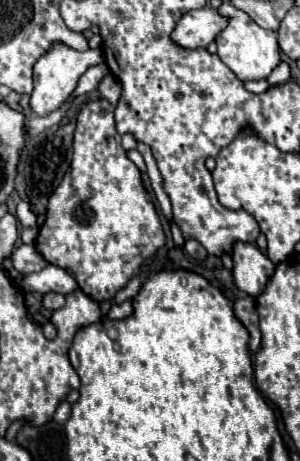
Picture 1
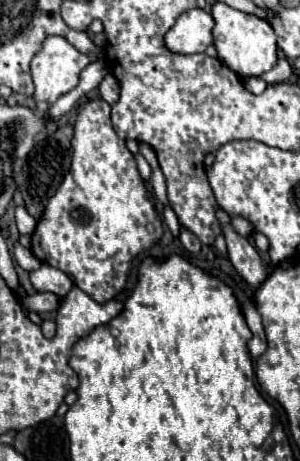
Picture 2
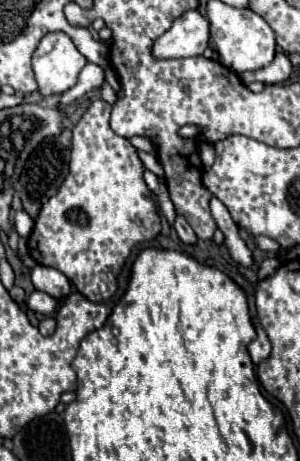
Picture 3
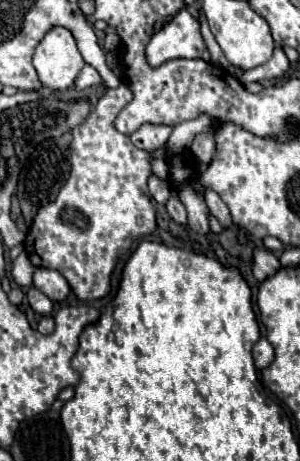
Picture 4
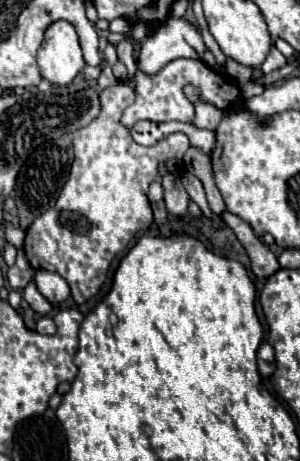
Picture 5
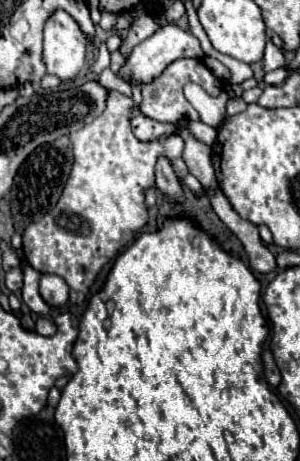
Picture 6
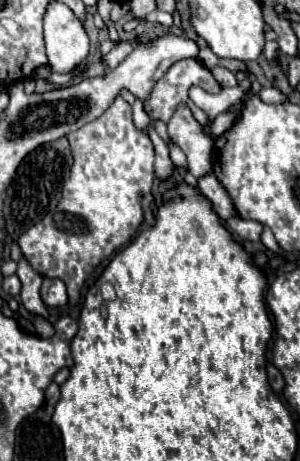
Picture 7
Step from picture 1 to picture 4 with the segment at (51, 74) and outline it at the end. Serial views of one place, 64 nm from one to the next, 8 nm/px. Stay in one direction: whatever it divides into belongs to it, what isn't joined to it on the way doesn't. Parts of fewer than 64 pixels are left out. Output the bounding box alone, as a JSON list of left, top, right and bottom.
[34,28,86,90]

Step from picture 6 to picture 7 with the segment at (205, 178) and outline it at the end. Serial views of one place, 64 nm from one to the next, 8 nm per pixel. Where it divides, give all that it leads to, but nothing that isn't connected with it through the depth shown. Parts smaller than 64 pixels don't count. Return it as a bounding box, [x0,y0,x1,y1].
[168,106,214,178]

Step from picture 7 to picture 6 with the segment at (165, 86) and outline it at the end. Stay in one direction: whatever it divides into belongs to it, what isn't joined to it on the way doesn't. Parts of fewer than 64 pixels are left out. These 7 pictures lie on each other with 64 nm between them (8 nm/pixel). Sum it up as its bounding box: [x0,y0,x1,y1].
[140,60,224,122]

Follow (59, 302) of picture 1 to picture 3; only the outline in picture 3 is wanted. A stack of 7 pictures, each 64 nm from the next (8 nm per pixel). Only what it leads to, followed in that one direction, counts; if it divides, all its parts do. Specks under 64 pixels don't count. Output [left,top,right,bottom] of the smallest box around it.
[27,290,58,314]

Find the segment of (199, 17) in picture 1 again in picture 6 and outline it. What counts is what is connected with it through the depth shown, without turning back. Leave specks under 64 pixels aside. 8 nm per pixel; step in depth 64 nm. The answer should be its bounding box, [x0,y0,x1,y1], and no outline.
[120,24,204,84]

